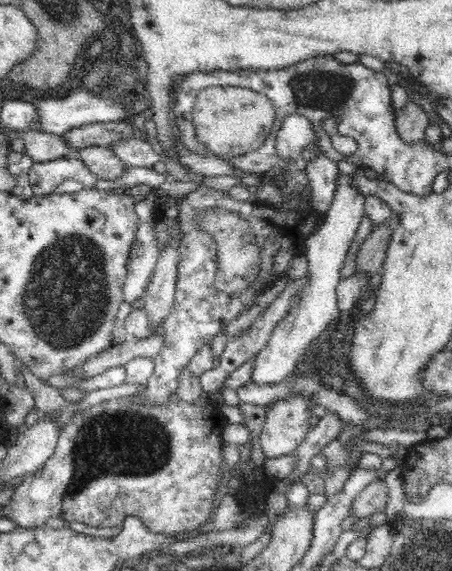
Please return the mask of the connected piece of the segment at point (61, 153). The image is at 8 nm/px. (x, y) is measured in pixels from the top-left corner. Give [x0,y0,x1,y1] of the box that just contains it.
[22,131,77,163]

